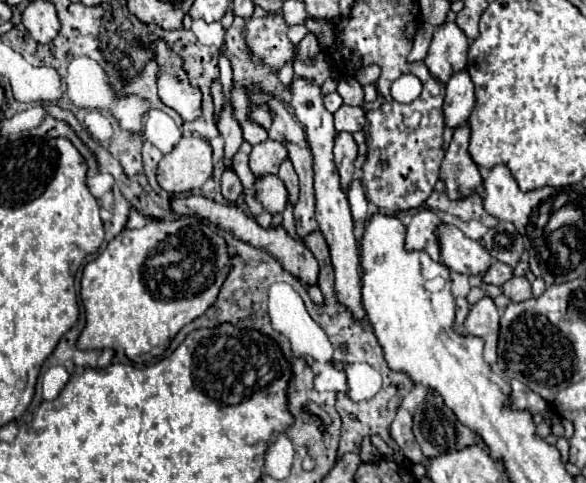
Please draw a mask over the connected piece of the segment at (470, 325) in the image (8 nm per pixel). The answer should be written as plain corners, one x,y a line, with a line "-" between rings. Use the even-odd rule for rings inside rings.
491,297
475,303
463,325
463,335
481,337
485,341
485,361
493,365
497,361
497,335
499,335
499,311

